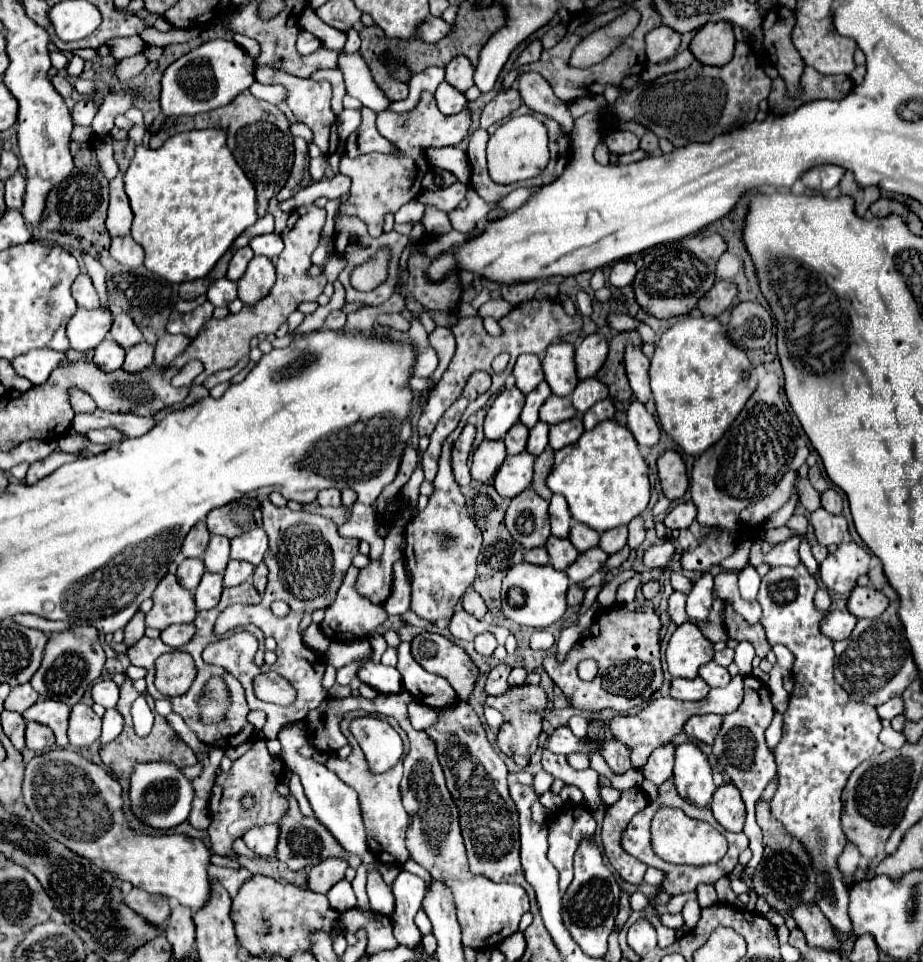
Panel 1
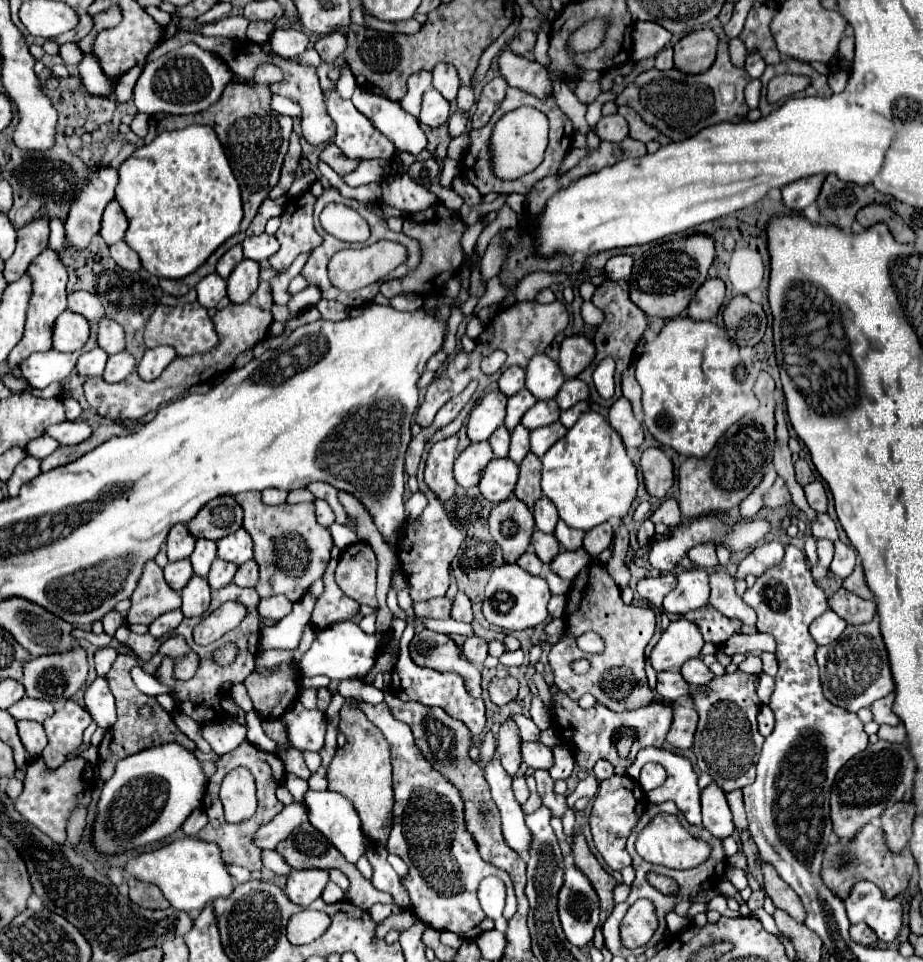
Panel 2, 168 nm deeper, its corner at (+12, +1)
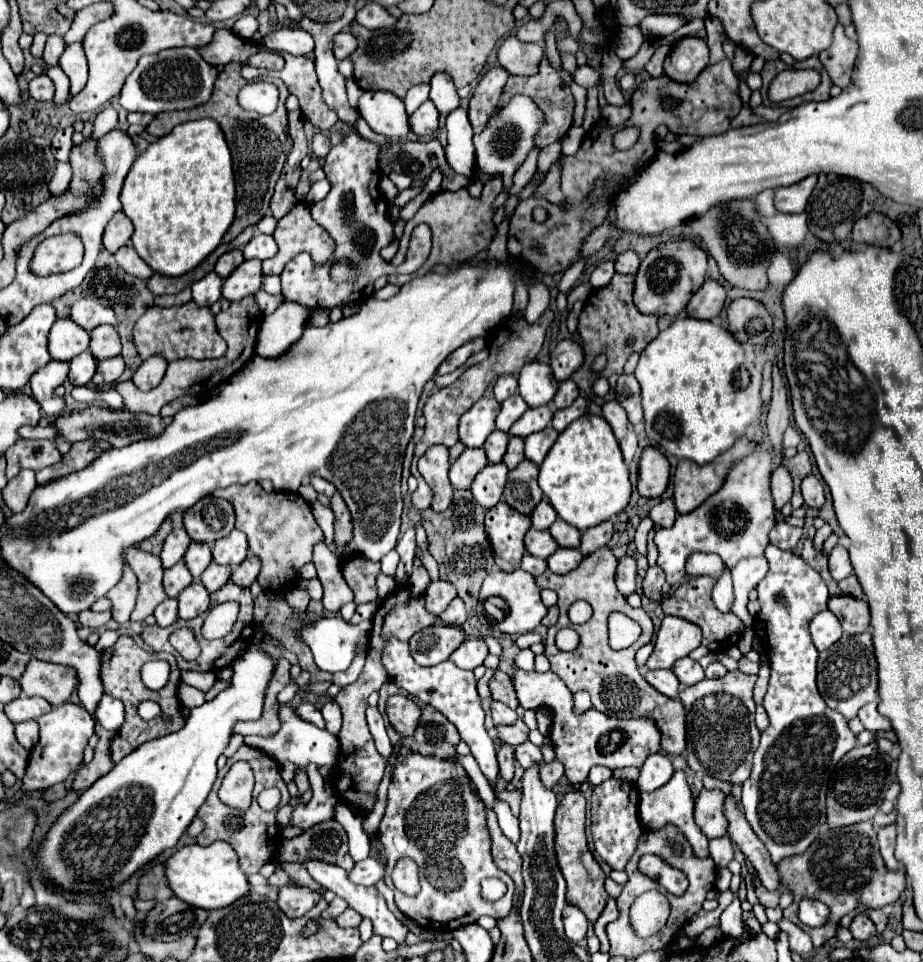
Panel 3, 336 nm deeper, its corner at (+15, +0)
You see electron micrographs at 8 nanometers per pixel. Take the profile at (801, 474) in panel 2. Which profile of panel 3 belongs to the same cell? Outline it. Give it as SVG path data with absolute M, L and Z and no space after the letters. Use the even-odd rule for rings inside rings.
M798 452L794 458L790 460L782 460L782 466L788 468L792 480L794 480L794 488L798 490L800 488L800 482L812 472L812 464L810 464L810 456L808 452Z

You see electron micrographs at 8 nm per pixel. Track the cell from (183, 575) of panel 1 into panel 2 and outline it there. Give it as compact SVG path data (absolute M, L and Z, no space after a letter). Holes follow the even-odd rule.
M189 559L165 565L165 579L175 591L181 591L189 583L191 577L193 577L193 567Z

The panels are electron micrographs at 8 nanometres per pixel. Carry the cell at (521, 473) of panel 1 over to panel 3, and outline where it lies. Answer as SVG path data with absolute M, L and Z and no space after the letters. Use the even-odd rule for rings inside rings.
M488 464L472 482L472 494L484 508L492 508L502 500L504 484L508 482L508 468L500 464Z

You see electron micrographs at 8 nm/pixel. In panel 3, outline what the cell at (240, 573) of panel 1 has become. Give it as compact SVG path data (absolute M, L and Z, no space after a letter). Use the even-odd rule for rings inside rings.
M212 562L212 564L204 570L200 582L206 586L208 592L216 592L218 588L222 588L222 586L230 580L230 574L232 574L232 568L224 568L224 566Z

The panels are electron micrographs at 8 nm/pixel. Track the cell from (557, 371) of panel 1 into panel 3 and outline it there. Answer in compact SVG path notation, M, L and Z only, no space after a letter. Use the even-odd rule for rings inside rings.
M542 362L526 364L520 370L518 378L520 378L518 392L526 400L526 404L530 404L530 408L548 404L558 390L558 382L552 376L552 368Z

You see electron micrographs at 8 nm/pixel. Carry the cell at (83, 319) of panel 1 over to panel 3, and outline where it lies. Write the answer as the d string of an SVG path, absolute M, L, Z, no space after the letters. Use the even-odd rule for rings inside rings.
M58 318L48 334L48 350L54 360L72 360L88 350L90 334L70 318Z

